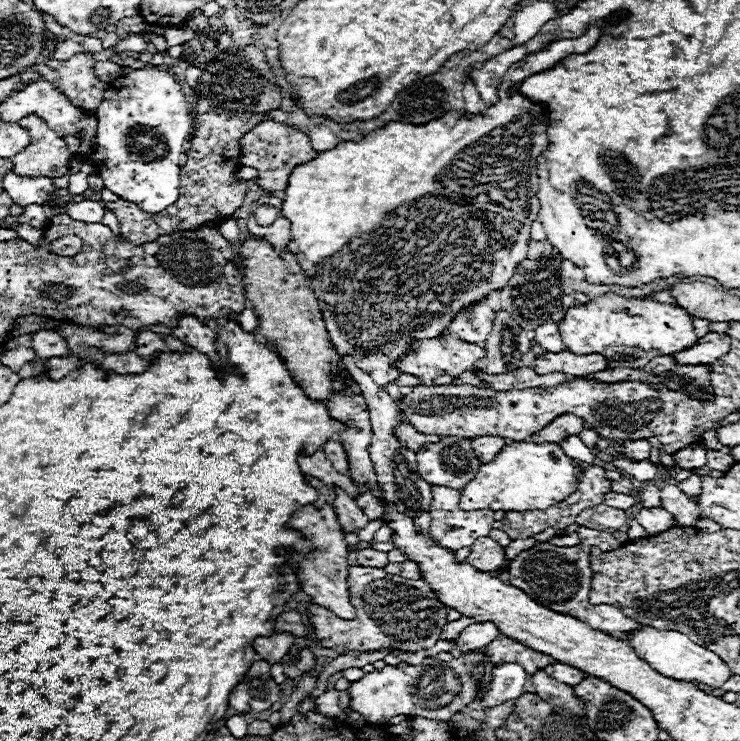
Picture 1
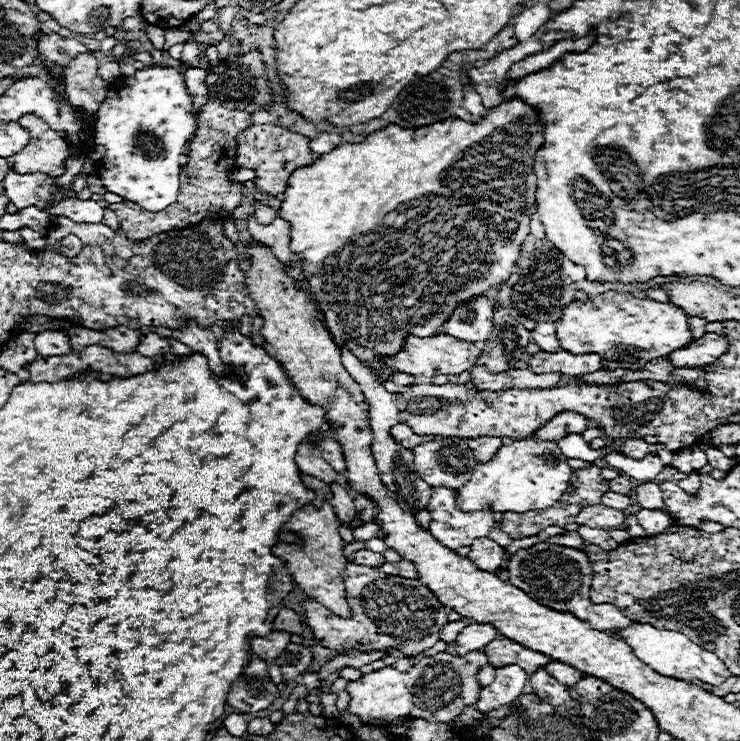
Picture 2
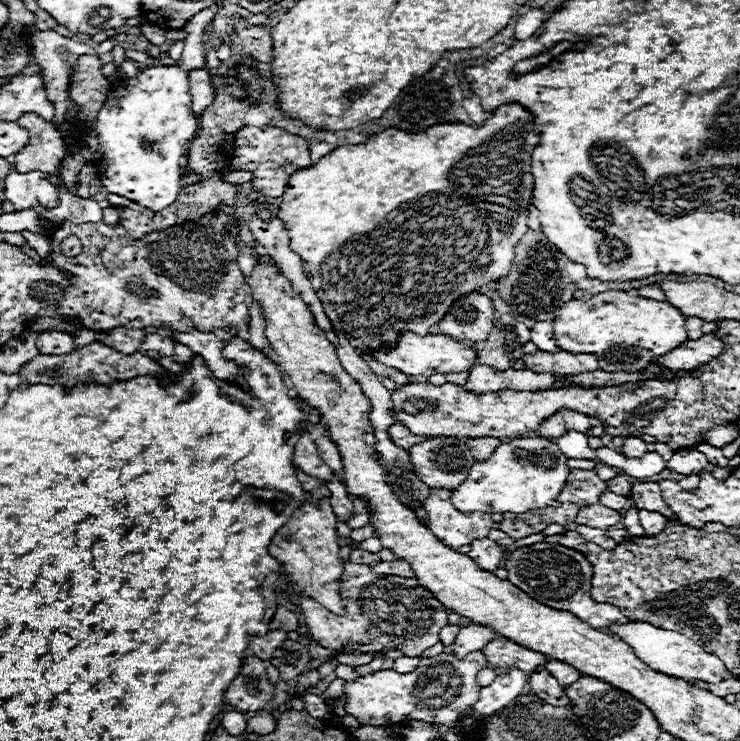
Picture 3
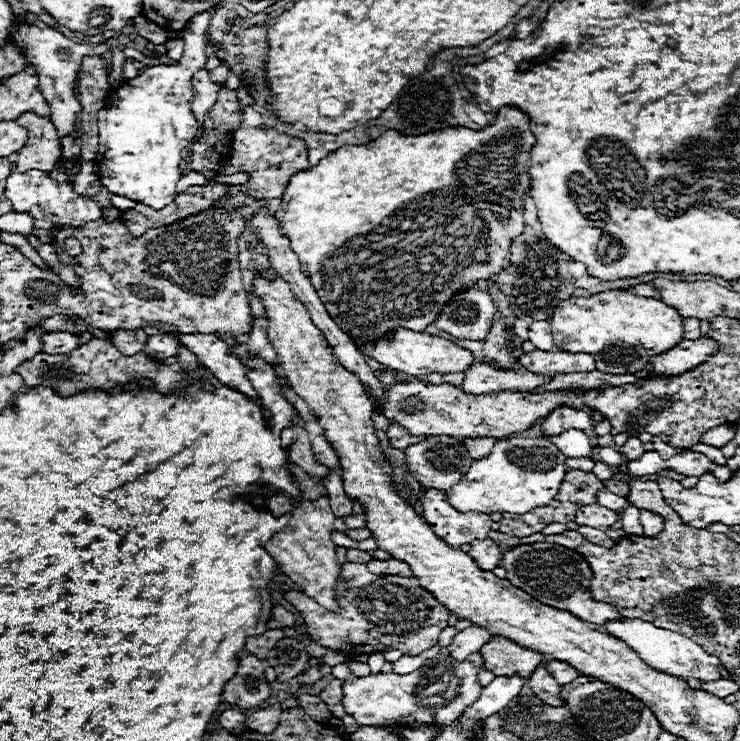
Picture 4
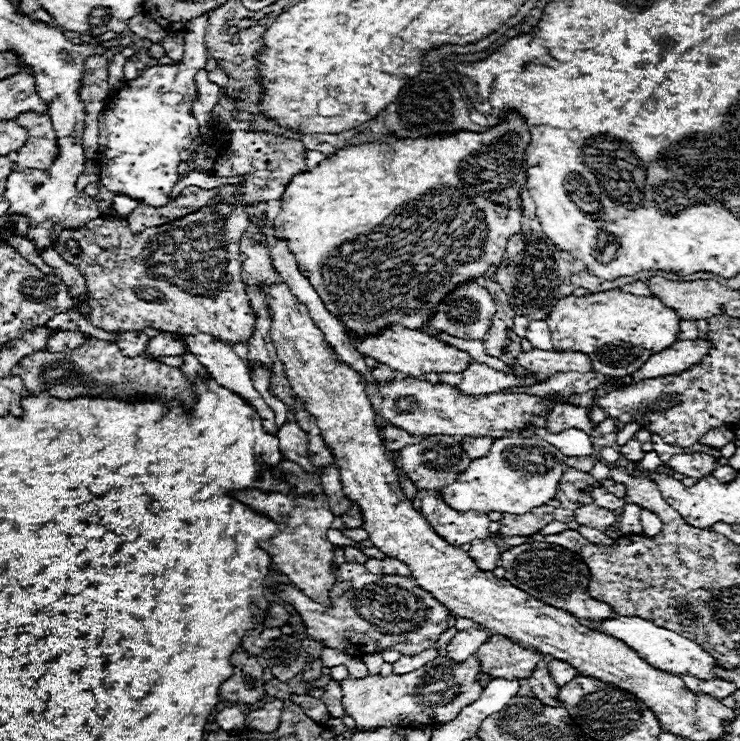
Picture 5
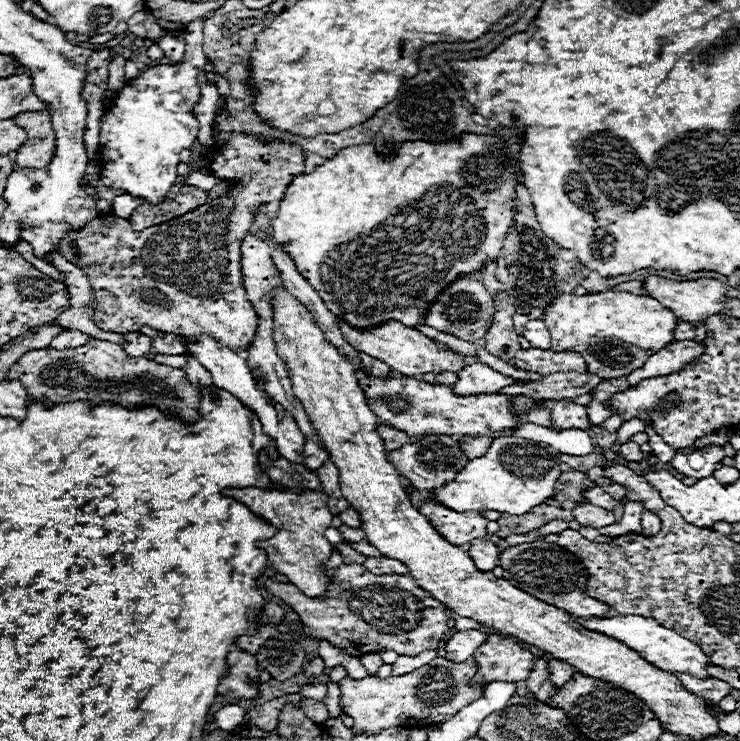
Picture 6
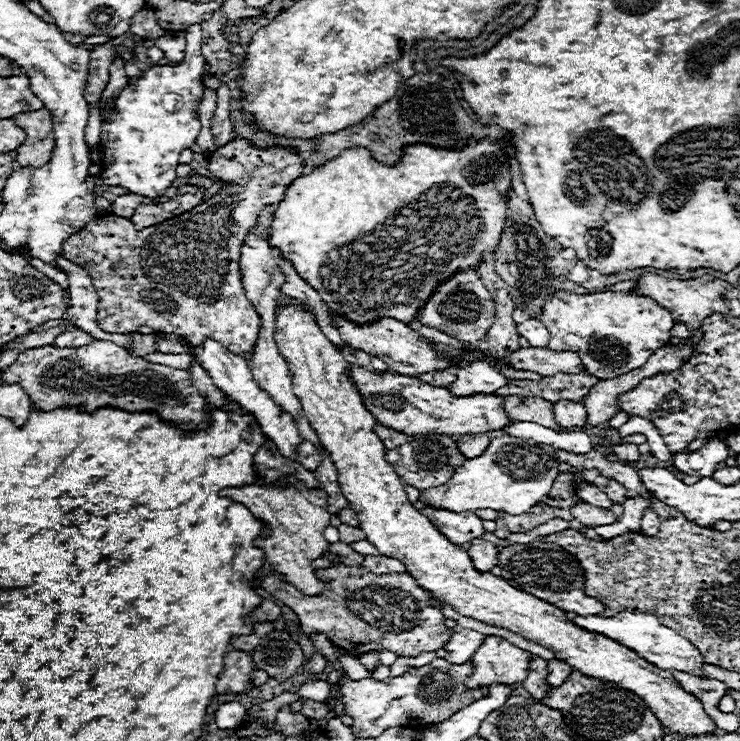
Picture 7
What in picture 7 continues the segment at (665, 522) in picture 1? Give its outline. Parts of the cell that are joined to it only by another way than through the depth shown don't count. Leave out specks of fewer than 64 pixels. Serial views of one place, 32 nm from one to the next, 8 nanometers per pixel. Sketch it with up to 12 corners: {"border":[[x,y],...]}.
{"border":[[642,514],[642,534],[654,536],[660,530],[658,514]]}

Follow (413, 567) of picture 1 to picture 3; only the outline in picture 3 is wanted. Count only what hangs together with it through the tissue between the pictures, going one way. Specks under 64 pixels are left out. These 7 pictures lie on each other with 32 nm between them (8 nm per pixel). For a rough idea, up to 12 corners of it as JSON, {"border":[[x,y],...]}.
{"border":[[406,560],[372,564],[374,572],[412,578],[414,570]]}

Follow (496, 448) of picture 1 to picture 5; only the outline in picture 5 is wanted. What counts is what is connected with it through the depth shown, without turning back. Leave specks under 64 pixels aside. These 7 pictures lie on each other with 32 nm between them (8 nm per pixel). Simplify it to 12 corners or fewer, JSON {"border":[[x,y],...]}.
{"border":[[490,436],[462,438],[462,448],[470,458],[482,458],[490,452]]}

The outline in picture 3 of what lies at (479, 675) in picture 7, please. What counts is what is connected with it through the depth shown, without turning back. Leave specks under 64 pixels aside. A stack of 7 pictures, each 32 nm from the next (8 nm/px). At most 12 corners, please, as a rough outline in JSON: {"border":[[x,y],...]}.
{"border":[[496,636],[482,652],[496,672],[516,666],[530,676],[548,656]]}

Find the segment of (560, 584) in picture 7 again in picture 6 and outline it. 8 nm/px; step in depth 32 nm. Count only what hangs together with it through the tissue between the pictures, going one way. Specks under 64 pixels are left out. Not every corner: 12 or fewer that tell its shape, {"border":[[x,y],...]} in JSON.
{"border":[[558,544],[500,554],[504,578],[576,618],[606,618],[588,572]]}

